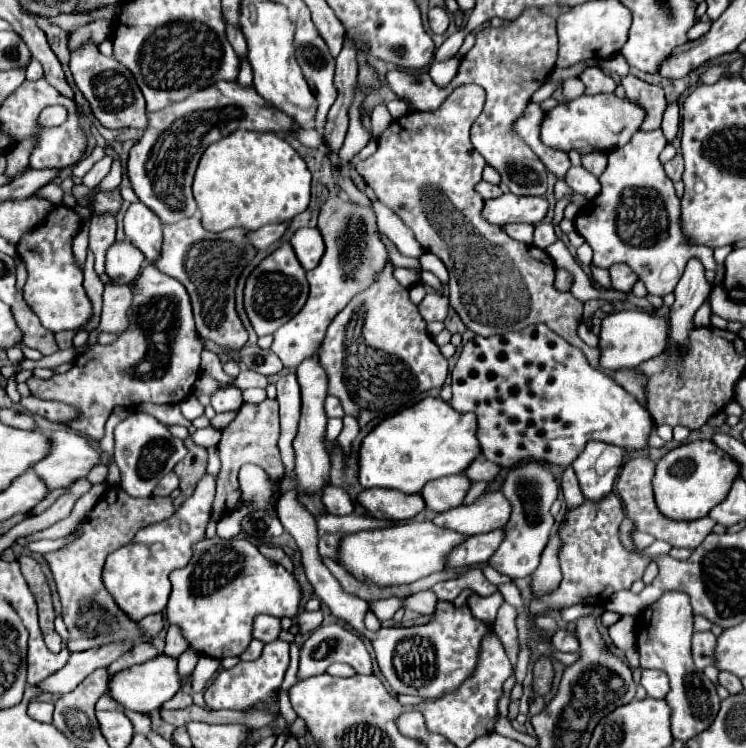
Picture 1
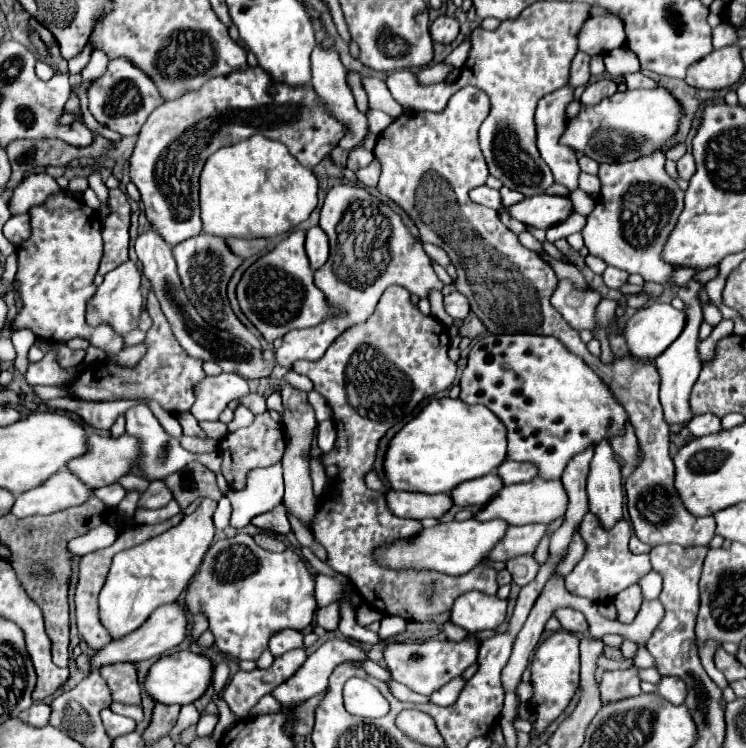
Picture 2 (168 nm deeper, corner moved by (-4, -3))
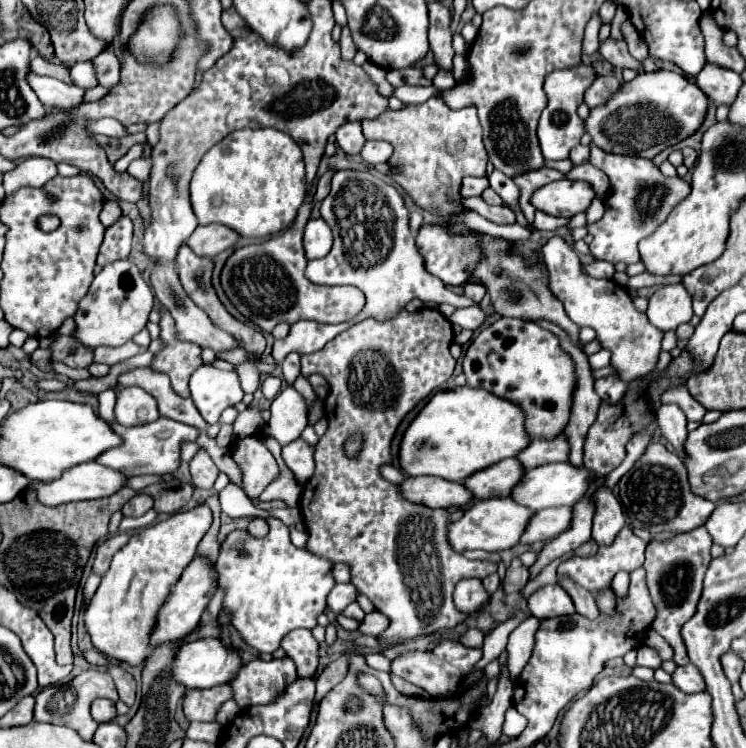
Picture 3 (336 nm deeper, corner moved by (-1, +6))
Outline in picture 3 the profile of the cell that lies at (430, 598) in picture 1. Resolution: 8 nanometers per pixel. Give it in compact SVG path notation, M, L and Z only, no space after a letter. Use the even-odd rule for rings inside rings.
M467 629L465 635L459 639L465 647L481 647L483 645L483 633L479 629Z

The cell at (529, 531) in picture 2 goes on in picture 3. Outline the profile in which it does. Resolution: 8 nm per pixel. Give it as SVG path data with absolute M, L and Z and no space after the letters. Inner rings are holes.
M571 507L543 509L529 519L529 523L521 535L521 543L531 545L535 541L553 539L561 531L565 531L569 523L571 523Z

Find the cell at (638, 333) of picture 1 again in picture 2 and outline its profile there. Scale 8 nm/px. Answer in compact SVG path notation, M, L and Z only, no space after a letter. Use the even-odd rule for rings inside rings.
M654 302L640 308L622 330L632 356L656 358L684 330L684 312L672 304Z

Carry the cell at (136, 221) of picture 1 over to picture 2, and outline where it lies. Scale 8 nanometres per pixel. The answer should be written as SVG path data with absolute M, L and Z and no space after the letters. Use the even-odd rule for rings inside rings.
M146 230L138 236L136 240L136 254L138 260L142 262L142 274L150 280L152 290L162 306L164 316L168 318L172 332L176 336L176 340L180 342L180 346L194 358L200 360L210 360L216 362L224 372L232 372L238 374L240 378L266 378L272 372L272 362L266 362L262 358L262 352L252 348L250 344L246 344L244 340L232 336L226 330L214 330L192 306L192 302L188 300L184 288L180 286L180 276L176 272L176 262L172 256L172 248L168 248L168 244L164 244L164 240L160 240L160 236L154 230Z

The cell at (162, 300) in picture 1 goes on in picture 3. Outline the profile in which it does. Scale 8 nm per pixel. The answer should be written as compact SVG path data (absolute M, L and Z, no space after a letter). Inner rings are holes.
M161 307L159 313L161 313L159 339L165 343L165 347L159 353L155 353L151 369L165 373L171 379L171 387L177 395L189 397L189 387L187 387L189 377L203 363L201 347L197 347L195 343L185 343L185 341L175 339L173 319L171 319L169 311Z

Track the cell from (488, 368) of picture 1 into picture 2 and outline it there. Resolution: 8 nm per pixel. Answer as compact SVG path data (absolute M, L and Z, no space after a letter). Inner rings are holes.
M486 334L482 336L472 348L470 348L470 356L468 356L468 366L462 372L462 402L466 404L484 404L486 408L490 408L508 428L508 458L510 460L520 460L520 462L534 462L540 468L540 476L554 480L560 478L564 472L564 466L568 464L568 460L586 450L592 444L598 444L602 438L612 438L622 434L624 424L628 420L628 414L624 408L620 408L620 404L614 400L612 392L606 388L606 384L584 364L584 360L580 360L578 356L574 356L572 352L568 352L564 348L564 344L560 344L560 340L552 338L552 336L538 336L538 334Z

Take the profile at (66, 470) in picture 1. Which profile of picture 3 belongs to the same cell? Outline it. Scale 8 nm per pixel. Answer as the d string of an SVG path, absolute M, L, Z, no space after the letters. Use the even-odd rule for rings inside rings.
M159 417L157 421L149 423L149 425L137 425L137 427L123 427L119 423L111 425L113 431L117 435L121 435L123 443L117 447L111 447L107 451L103 451L95 461L121 471L123 475L131 477L131 475L147 475L147 473L155 473L155 475L167 475L171 471L175 471L179 467L179 443L181 441L195 441L199 435L199 429L177 423L173 419L167 417ZM157 433L171 433L169 439L157 439Z

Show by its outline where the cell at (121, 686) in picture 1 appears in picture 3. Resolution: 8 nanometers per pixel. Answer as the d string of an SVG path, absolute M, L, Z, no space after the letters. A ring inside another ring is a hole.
M207 637L207 639L193 641L193 643L183 643L177 649L173 663L171 663L171 675L185 689L207 689L207 687L229 683L229 679L237 675L237 667L241 667L241 659L237 651L227 651L221 639Z

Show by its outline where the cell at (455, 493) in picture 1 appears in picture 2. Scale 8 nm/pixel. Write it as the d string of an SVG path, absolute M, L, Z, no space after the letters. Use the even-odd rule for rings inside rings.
M486 474L482 478L476 478L476 480L468 480L468 482L462 482L460 486L456 486L450 496L454 500L456 506L486 506L498 492L500 488L504 486L504 482L500 480L498 474Z

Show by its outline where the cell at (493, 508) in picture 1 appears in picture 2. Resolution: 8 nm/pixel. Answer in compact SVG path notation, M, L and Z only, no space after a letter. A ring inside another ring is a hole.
M534 478L530 482L522 482L522 484L512 484L512 486L504 486L496 498L492 498L474 518L478 520L492 520L492 518L500 518L506 520L512 526L522 526L522 524L550 524L558 518L564 518L564 512L568 508L568 494L564 492L564 486L560 484L560 480L544 480L544 478Z

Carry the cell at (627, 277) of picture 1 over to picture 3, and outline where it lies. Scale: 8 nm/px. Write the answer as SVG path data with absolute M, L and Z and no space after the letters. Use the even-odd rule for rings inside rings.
M593 261L591 265L585 265L585 271L599 279L611 279L615 273L615 265L609 261Z

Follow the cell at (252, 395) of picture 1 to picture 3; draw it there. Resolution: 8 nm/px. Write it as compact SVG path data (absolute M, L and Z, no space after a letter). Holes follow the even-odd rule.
M285 387L271 403L271 419L265 423L263 431L277 439L279 445L287 445L301 437L307 427L307 405L303 397L293 389Z

